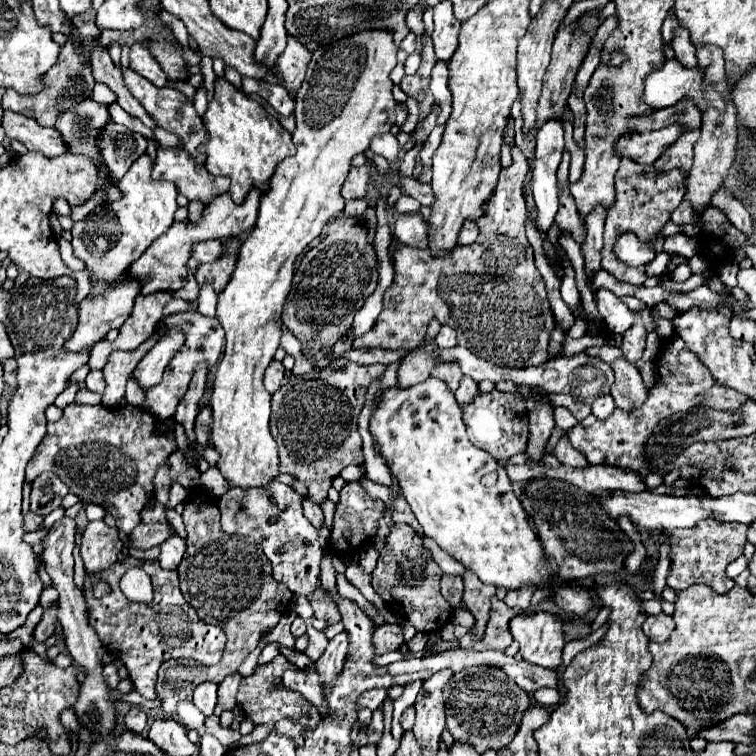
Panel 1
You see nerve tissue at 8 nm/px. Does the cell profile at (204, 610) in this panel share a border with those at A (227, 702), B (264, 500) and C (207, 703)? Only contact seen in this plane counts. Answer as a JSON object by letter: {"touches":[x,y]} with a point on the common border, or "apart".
{"A":{"touches":[226,676]},"B":{"touches":[269,562]},"C":{"touches":[208,680]}}

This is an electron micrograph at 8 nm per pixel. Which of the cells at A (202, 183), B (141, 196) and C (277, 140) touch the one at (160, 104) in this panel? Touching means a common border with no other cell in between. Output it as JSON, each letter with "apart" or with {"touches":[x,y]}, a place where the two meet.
{"A":{"touches":[192,155]},"B":"apart","C":{"touches":[205,142]}}

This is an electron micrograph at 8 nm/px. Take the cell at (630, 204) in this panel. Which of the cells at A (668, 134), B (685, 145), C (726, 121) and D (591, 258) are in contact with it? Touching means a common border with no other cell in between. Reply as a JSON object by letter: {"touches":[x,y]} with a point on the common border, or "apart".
{"A":{"touches":[636,161]},"B":{"touches":[668,171]},"C":{"touches":[685,187]},"D":{"touches":[603,241]}}

